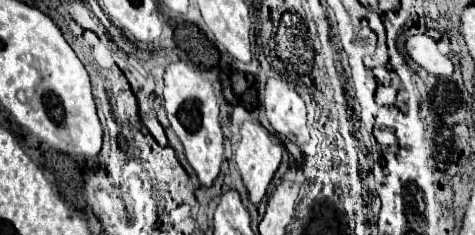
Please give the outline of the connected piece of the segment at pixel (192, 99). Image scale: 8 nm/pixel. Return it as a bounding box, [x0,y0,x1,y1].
[164,60,224,186]

